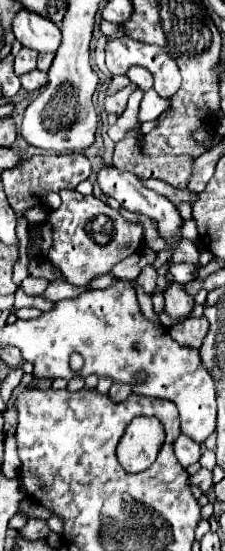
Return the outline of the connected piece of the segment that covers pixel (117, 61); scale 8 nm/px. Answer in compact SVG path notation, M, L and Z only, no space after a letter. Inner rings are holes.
M126 35L114 37L106 45L106 67L112 75L126 73L132 65L146 67L154 75L154 89L160 97L172 97L180 89L180 71L176 61L156 45L138 43Z

